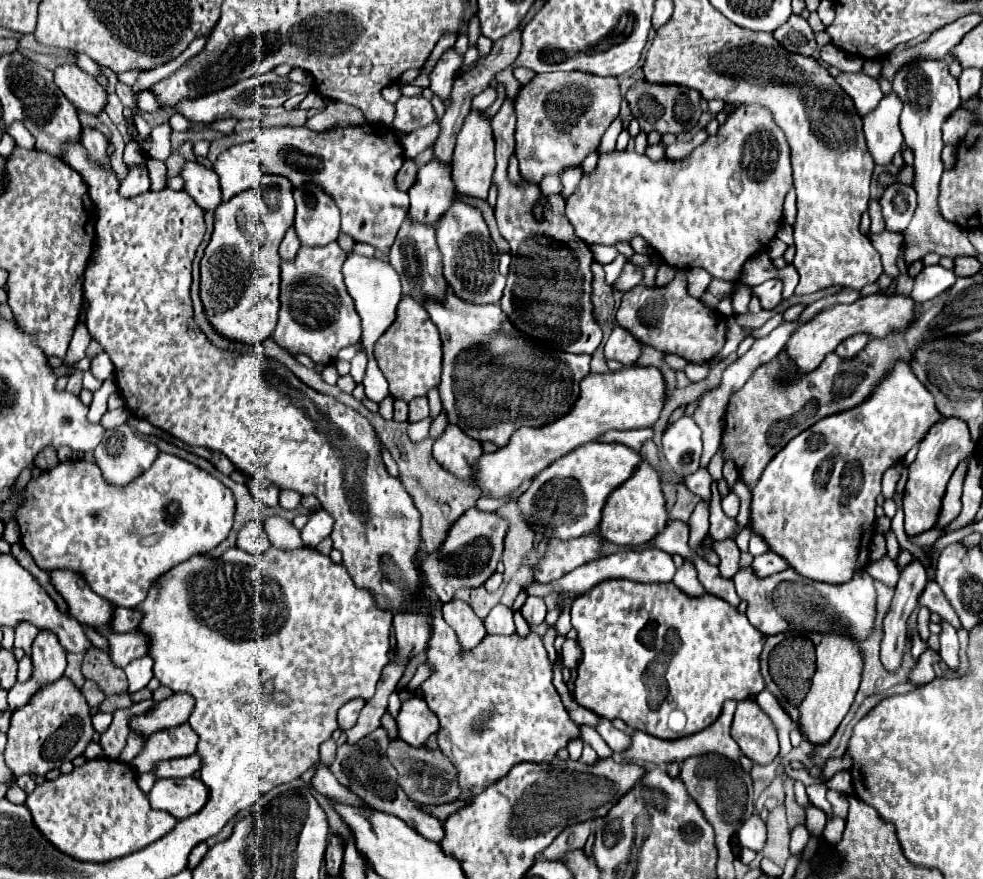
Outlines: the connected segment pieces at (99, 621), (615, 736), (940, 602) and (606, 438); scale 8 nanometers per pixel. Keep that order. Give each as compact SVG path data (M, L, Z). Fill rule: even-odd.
M69 570L49 572L49 576L55 590L65 598L69 606L69 614L75 620L79 620L81 624L93 626L97 630L109 624L113 606L105 598L91 592L91 588L85 584L85 580L81 580L81 576Z
M603 720L603 722L597 726L597 732L599 732L601 738L609 744L609 748L613 750L613 756L617 756L617 760L619 760L621 754L631 746L631 734L613 728L613 724L611 724L609 720Z
M929 582L929 584L925 586L925 592L921 592L921 596L919 596L919 606L927 606L931 612L935 612L935 614L939 614L943 620L951 622L955 629L958 630L962 628L961 622L957 620L955 610L951 608L951 604L947 602L947 598L945 598L945 594L943 594L943 590L939 588L937 582Z
M638 429L629 431L609 431L602 435L598 441L607 443L621 443L639 452L643 443L653 437L653 429Z

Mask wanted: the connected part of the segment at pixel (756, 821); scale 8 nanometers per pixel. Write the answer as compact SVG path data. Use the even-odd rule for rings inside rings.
M757 814L749 816L745 820L745 824L741 824L737 836L739 836L741 846L759 852L765 844L765 824L763 824L763 820Z

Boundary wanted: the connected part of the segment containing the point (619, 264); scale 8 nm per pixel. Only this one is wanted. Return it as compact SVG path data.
M617 254L617 258L615 258L611 264L603 266L605 274L607 274L607 282L609 282L609 284L613 284L613 282L621 276L621 270L623 270L625 262L627 262L627 258L625 258L623 254Z

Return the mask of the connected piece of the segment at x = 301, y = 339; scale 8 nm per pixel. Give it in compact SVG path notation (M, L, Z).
M337 242L325 248L305 248L301 246L295 260L281 260L281 294L279 294L279 320L273 332L273 340L297 356L297 352L307 354L317 364L333 364L337 352L345 346L353 346L361 338L361 318L353 308L353 298L349 296L341 266L345 262L345 252Z

